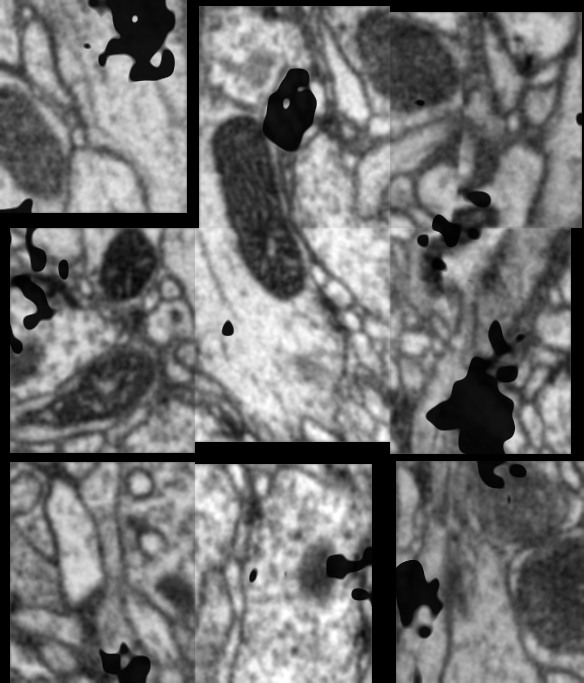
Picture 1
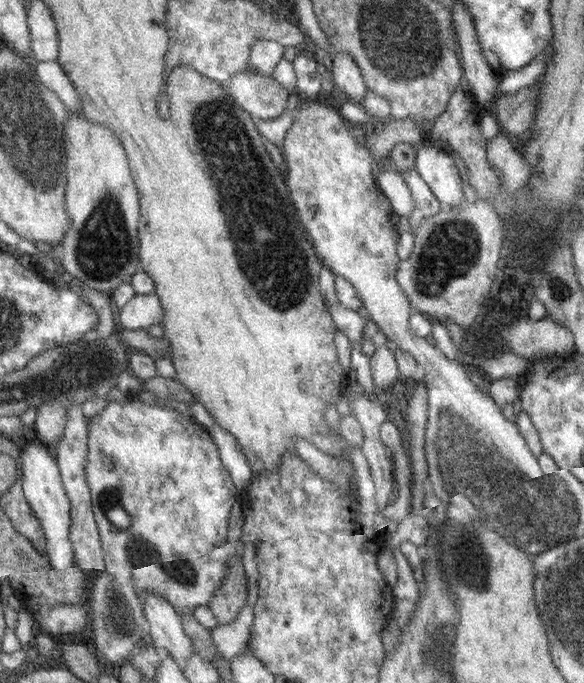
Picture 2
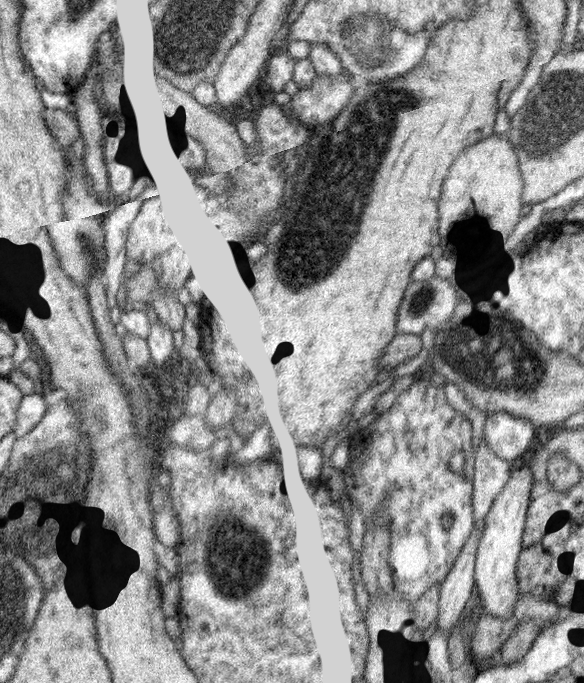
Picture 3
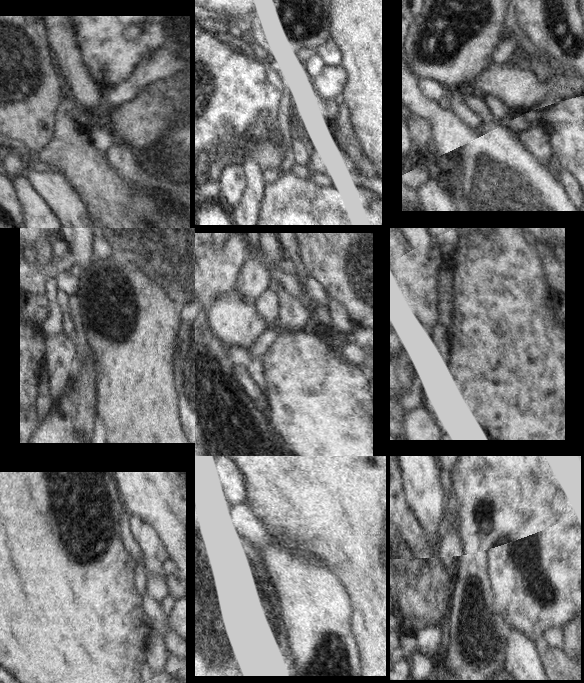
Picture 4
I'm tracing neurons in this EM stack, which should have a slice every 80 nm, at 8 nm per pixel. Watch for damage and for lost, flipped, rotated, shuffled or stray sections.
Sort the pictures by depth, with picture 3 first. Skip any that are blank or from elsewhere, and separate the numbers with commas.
3, 1, 2, 4

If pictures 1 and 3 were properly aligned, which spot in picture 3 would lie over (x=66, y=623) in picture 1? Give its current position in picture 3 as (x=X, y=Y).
(x=505, y=621)

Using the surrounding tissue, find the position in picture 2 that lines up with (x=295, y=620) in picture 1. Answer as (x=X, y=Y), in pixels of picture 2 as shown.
(x=309, y=580)

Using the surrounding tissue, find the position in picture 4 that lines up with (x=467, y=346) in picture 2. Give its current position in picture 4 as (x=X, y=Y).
(x=480, y=104)

